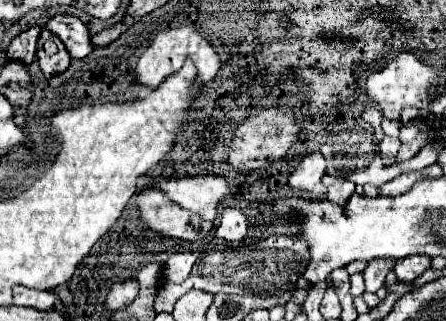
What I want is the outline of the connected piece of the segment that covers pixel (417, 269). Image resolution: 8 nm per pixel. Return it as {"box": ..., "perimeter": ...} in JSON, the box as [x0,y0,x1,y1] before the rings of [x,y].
{"box":[394,254,430,282],"perimeter":[[[416,254],[416,256],[396,260],[394,274],[402,282],[412,282],[416,276],[420,276],[428,268],[430,268],[430,258],[424,256],[424,254]]]}

